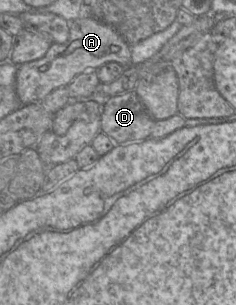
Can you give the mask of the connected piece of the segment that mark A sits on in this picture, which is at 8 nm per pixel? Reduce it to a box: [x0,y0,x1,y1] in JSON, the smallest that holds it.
[16,16,132,105]

